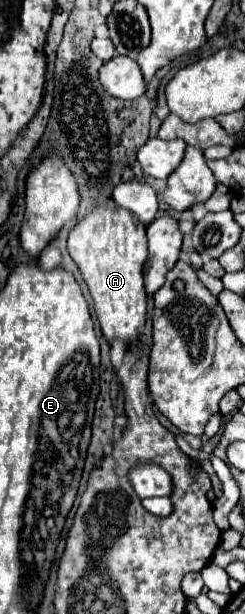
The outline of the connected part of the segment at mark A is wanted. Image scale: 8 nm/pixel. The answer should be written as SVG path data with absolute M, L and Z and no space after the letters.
M107 199L107 203L95 205L95 209L71 229L67 249L89 285L95 313L107 341L111 343L115 337L121 337L127 345L133 345L135 339L139 339L139 327L145 325L147 313L147 295L143 289L143 265L147 259L145 225L139 223L131 211L123 211L113 199Z

